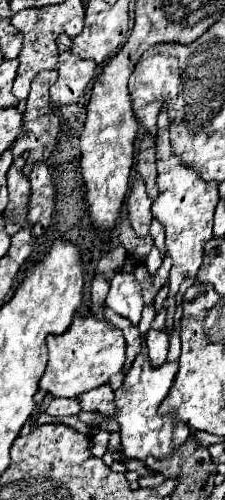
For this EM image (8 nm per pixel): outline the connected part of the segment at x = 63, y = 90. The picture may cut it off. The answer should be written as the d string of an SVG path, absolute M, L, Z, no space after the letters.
M63 51L57 63L59 79L51 85L51 91L49 91L51 101L57 105L75 103L83 95L89 81L93 79L95 67L97 67L95 61L85 61L73 55L71 51Z

